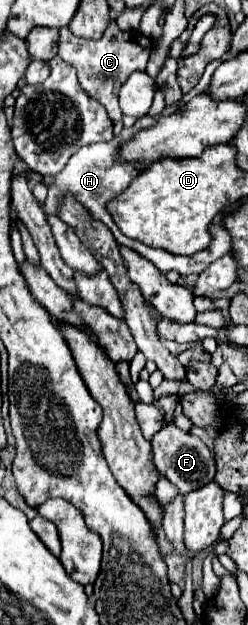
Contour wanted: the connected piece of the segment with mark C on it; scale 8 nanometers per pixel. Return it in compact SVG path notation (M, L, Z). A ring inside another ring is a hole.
M113 20L109 24L109 28L105 30L101 40L87 40L87 38L77 38L69 28L59 30L59 48L57 54L71 66L77 68L77 78L79 84L85 92L89 92L91 98L97 98L97 102L101 102L107 108L107 114L113 122L121 120L121 108L117 102L119 96L119 88L121 84L129 78L129 74L137 72L137 70L145 70L149 54L153 48L153 40L143 36L141 32L137 34L137 30L121 30Z

